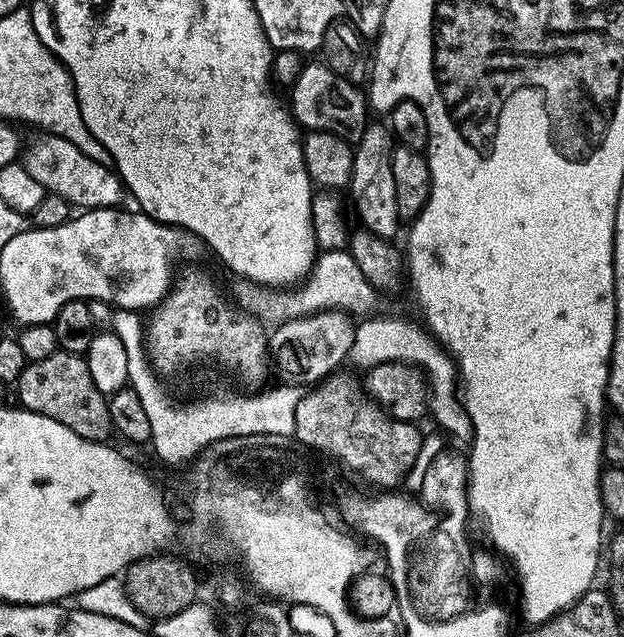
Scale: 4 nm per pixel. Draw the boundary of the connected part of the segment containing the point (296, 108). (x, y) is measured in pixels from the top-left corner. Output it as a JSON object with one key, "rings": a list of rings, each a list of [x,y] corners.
{"rings":[[[305,64],[300,76],[291,87],[291,93],[293,93],[291,113],[306,131],[331,132],[347,143],[356,144],[363,136],[367,125],[367,119],[365,119],[367,98],[362,91],[360,94],[357,90],[360,89],[354,83],[339,77],[330,66]]]}

